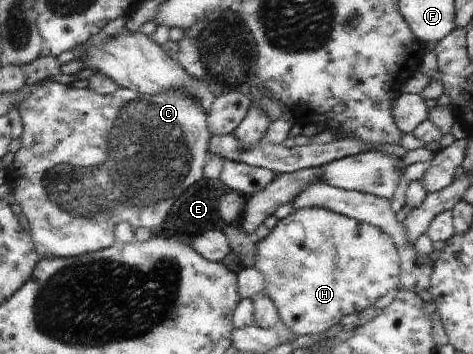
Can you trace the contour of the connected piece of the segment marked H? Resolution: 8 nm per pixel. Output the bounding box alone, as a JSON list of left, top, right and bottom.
[249,208,402,335]

